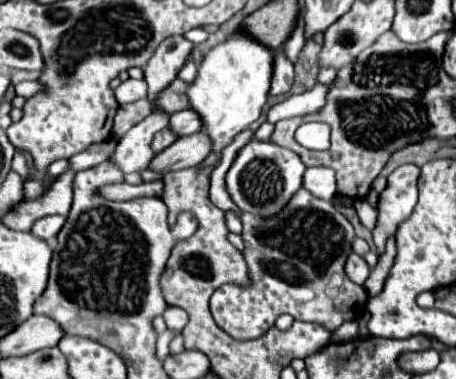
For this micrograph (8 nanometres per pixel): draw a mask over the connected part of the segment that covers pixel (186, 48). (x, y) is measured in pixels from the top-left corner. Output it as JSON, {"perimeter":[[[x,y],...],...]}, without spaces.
{"perimeter":[[[171,36],[167,38],[157,52],[153,54],[153,58],[149,60],[147,68],[145,68],[145,82],[149,84],[149,100],[153,110],[163,110],[157,106],[157,98],[159,92],[163,92],[163,88],[167,88],[167,84],[171,84],[179,70],[183,68],[183,64],[189,60],[191,52],[193,52],[193,42],[189,42],[185,36]]]}

